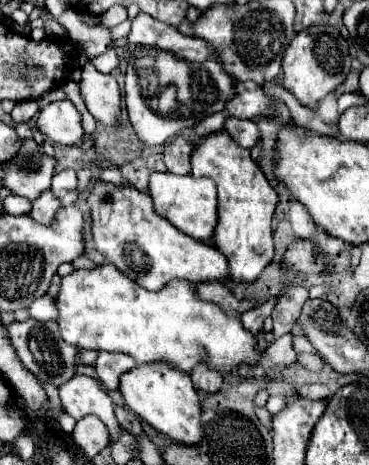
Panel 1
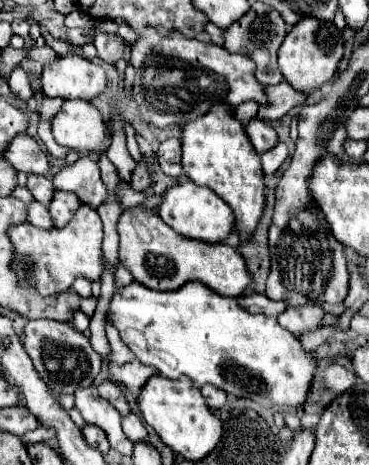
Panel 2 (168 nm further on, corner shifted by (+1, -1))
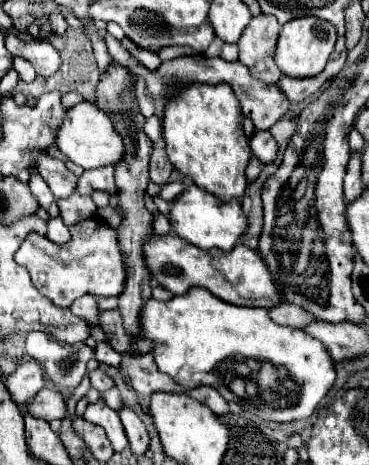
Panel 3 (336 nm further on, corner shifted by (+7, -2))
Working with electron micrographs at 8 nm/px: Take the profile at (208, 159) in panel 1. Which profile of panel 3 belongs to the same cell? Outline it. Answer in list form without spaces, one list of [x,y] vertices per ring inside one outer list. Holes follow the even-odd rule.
[[[224,82],[216,86],[188,84],[168,98],[164,108],[164,142],[174,168],[194,180],[202,190],[216,194],[220,200],[242,200],[246,190],[244,170],[252,156],[248,138],[242,132],[242,114],[238,98]]]

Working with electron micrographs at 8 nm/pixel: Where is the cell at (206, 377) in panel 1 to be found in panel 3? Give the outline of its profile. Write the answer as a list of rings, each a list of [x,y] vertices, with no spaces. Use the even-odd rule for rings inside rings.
[[[198,386],[196,390],[190,390],[188,396],[192,396],[194,400],[198,400],[200,404],[206,404],[216,416],[226,416],[230,412],[228,402],[220,396],[220,392],[212,386]]]

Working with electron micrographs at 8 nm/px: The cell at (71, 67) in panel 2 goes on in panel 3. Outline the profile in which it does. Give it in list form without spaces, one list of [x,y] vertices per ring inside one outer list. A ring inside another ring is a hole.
[[[6,34],[6,48],[12,56],[20,56],[28,60],[38,76],[52,76],[58,70],[60,54],[58,50],[46,40],[18,40],[16,34]]]

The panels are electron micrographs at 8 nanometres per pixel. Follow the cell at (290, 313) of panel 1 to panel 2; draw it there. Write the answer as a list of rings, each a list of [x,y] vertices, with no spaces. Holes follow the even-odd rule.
[[[306,303],[300,307],[290,305],[284,313],[278,315],[278,323],[284,329],[288,329],[290,333],[300,335],[300,333],[306,333],[310,329],[316,329],[320,325],[322,317],[324,317],[324,311],[316,303]]]

